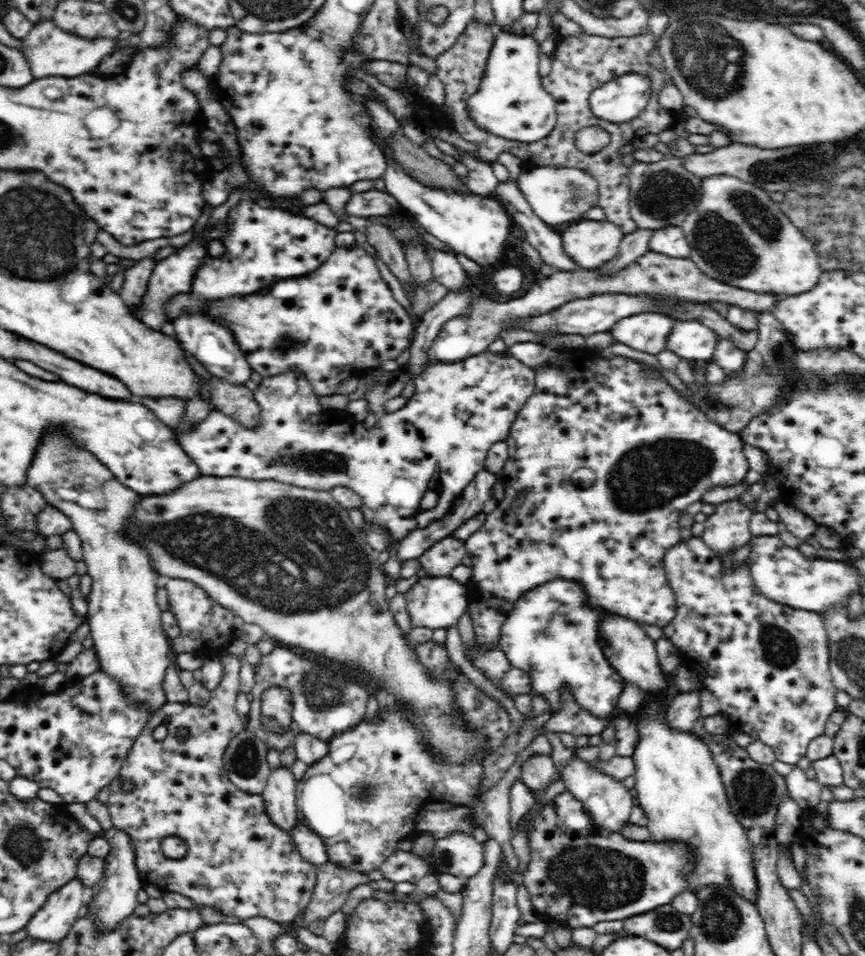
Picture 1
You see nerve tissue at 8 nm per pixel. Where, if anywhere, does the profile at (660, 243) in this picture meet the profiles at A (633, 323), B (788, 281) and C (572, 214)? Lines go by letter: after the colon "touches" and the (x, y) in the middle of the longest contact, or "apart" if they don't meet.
A: apart
B: touches (686, 240)
C: apart

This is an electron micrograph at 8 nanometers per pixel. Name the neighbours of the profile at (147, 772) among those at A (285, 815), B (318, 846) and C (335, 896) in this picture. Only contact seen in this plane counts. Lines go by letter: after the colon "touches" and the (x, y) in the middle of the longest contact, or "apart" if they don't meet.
A: touches (269, 816)
B: touches (301, 853)
C: touches (312, 892)

